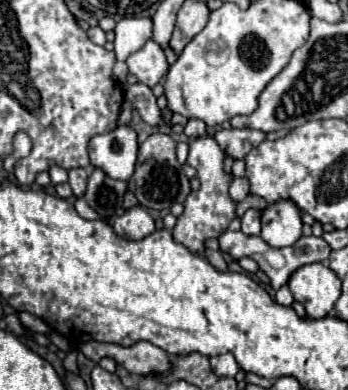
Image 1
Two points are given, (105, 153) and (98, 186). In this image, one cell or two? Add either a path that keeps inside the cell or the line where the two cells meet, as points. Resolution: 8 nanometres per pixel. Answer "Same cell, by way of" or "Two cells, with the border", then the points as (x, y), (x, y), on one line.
Two cells, with the border (91, 167), (104, 170), (104, 172), (108, 173), (109, 177), (113, 177), (113, 179), (128, 182)

